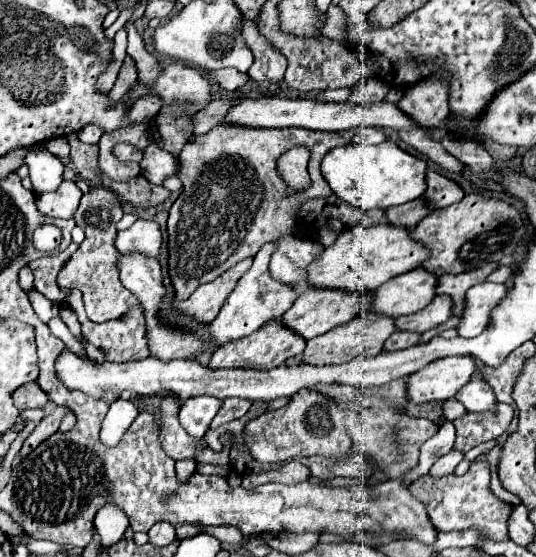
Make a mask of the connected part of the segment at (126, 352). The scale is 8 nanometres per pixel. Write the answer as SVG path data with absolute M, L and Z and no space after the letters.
M72 290L72 298L68 298L68 304L78 314L84 338L90 344L94 344L96 348L102 348L106 352L108 360L112 360L112 362L132 362L132 360L148 358L148 344L146 344L146 334L144 334L144 310L142 310L142 306L138 306L136 310L130 310L124 318L110 320L105 323L94 323L86 318L86 312L84 312L84 306L82 306L82 294L78 290Z

